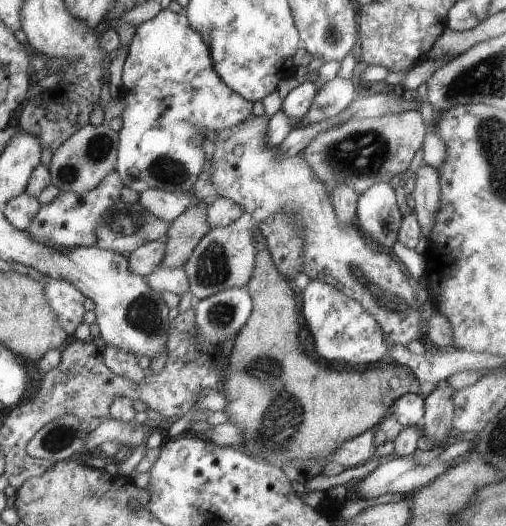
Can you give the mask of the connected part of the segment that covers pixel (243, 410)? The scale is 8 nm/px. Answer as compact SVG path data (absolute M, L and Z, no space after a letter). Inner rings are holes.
M258 227L255 233L258 256L255 259L255 269L251 281L247 283L253 299L253 310L248 321L234 338L235 350L232 351L231 362L225 371L224 393L227 399L223 411L228 415L228 421L244 432L243 449L259 460L276 465L296 464L306 462L312 457L325 458L342 443L374 429L398 399L408 392L419 393L420 383L415 372L398 363L389 363L369 371L349 367L342 371L332 371L322 367L314 359L306 357L300 349L298 341L298 313L294 291L288 281L280 275L266 238Z

